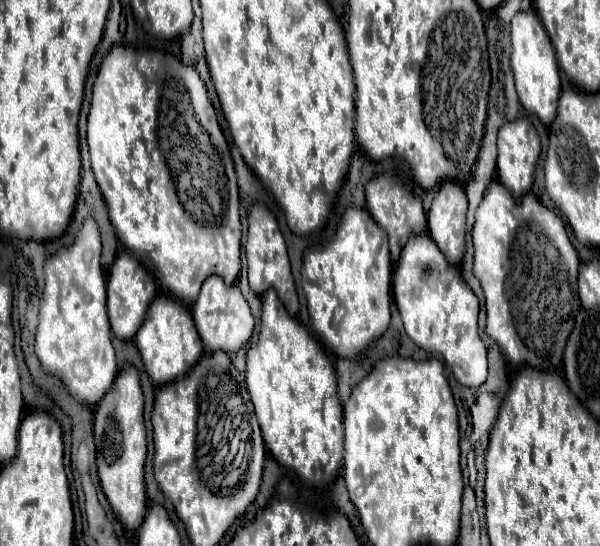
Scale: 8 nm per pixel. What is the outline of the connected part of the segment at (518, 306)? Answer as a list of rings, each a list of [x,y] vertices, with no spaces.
[[[492,180],[484,200],[476,210],[476,222],[472,228],[474,244],[474,276],[480,280],[486,296],[486,332],[498,342],[506,360],[514,366],[532,364],[538,370],[560,370],[562,354],[572,332],[576,312],[580,308],[578,298],[578,254],[572,246],[566,226],[556,212],[542,206],[540,200],[530,192],[524,198],[512,198],[504,184]]]

